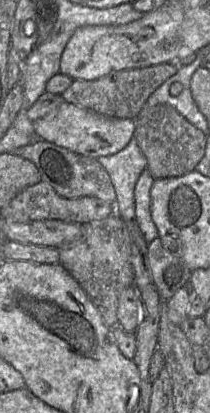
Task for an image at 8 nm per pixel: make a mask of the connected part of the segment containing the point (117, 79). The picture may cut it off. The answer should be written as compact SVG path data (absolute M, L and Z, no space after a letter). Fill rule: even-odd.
M163 63L140 69L109 73L95 80L73 80L61 93L63 101L90 110L99 115L116 119L135 119L148 97L182 66Z

